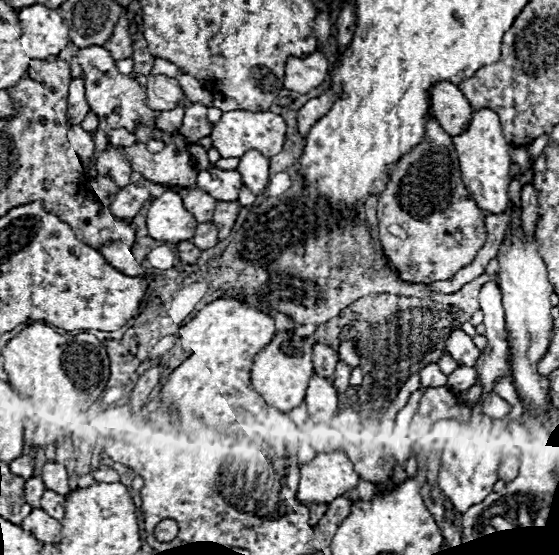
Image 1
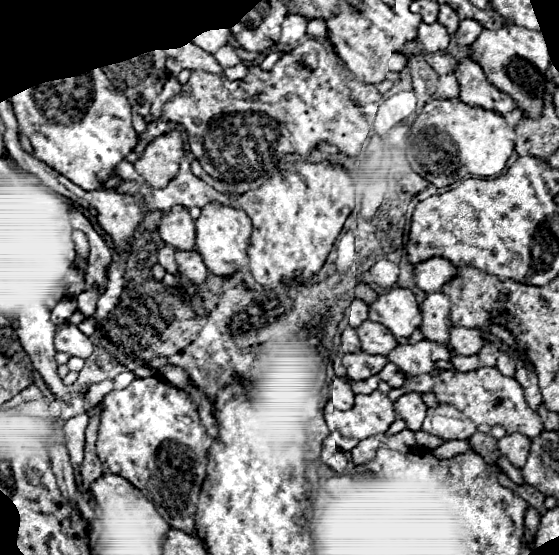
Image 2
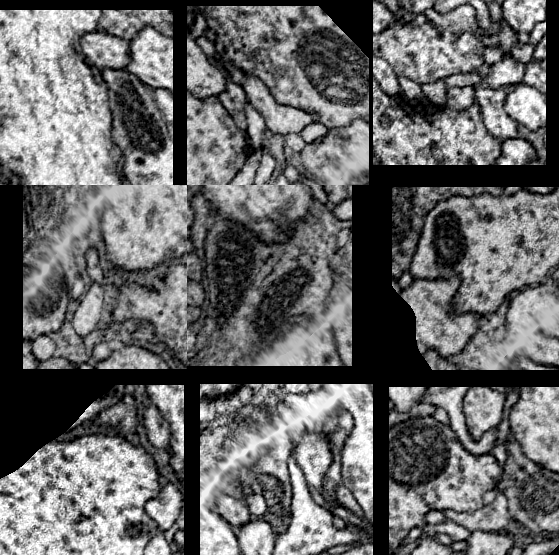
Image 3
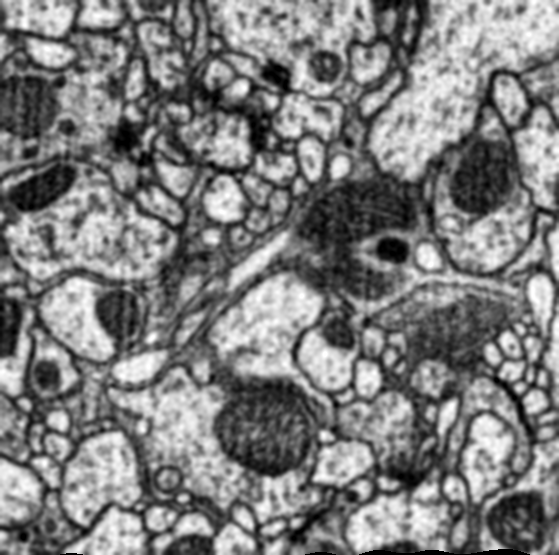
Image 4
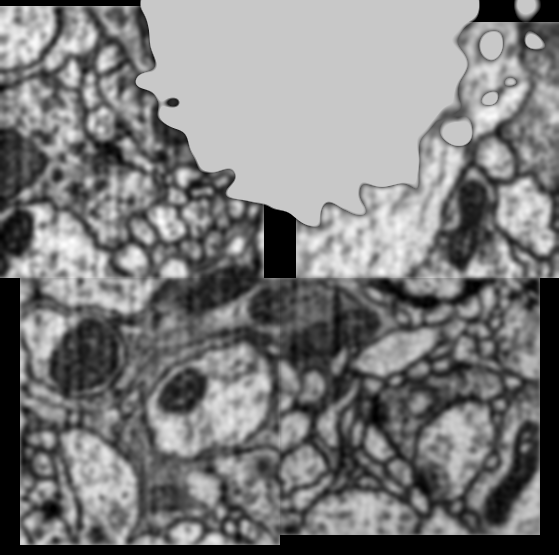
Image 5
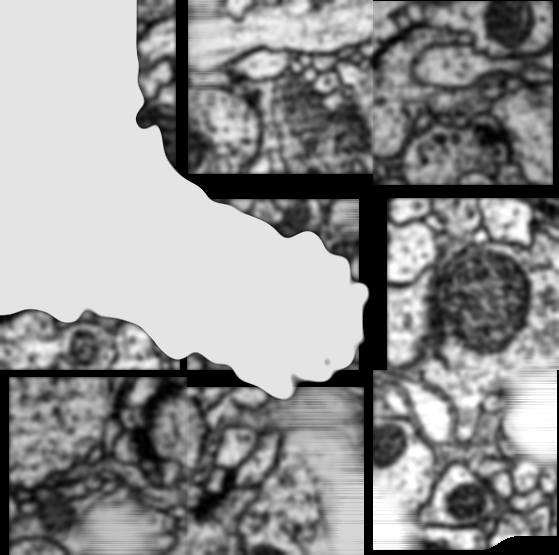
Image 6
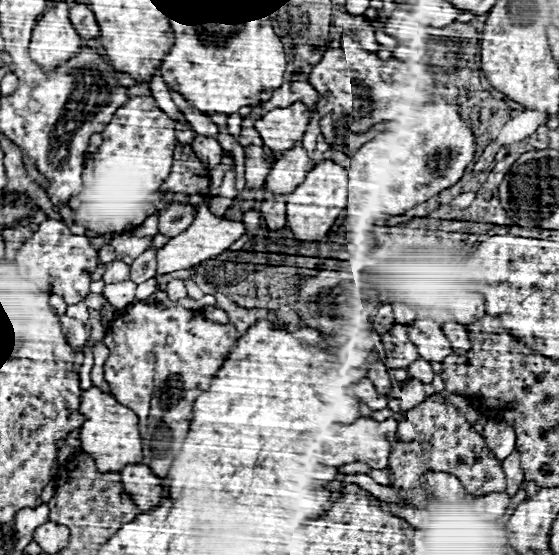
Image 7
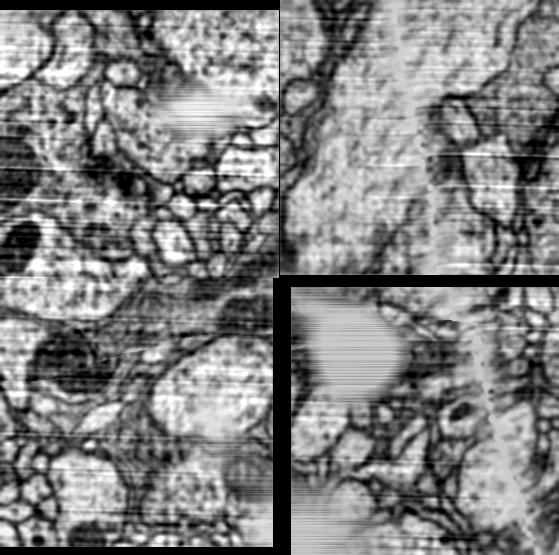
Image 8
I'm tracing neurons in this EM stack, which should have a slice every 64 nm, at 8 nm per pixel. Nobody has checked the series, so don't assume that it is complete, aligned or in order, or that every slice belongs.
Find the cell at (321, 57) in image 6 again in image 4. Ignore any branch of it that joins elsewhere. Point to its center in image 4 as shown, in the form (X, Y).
(534, 346)

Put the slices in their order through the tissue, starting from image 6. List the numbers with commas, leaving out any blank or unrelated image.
6, 4, 1, 2, 3, 8, 7, 5

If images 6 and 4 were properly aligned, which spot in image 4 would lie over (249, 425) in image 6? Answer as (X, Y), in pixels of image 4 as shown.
(187, 194)

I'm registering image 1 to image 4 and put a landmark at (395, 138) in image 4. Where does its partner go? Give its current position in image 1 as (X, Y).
(337, 149)

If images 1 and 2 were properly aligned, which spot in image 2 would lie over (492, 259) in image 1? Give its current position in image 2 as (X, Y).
(83, 436)

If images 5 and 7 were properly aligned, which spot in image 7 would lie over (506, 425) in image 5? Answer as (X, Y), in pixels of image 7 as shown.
(81, 175)

